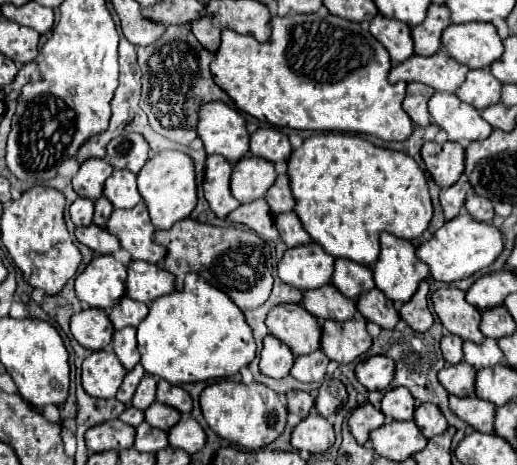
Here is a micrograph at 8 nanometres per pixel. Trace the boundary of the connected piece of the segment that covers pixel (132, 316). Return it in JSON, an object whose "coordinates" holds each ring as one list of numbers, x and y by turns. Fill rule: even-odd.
{"coordinates":[[123,297,111,311,109,319,113,323,115,329,123,329,123,327,137,327,145,317,147,317,149,309,145,303,133,301,129,297]]}

